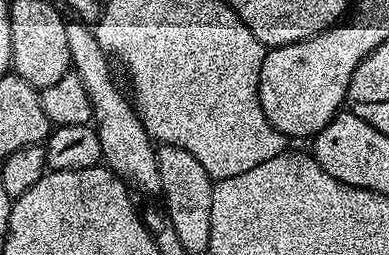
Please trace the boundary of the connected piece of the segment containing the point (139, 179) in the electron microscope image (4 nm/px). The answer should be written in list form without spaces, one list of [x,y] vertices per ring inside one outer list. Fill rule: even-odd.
[[[68,21],[66,42],[70,44],[74,73],[82,81],[86,88],[86,97],[90,97],[92,102],[92,123],[98,133],[98,141],[102,141],[103,166],[124,180],[133,192],[141,191],[144,195],[159,196],[162,180],[156,160],[157,148],[136,114],[133,102],[116,85],[116,79],[112,76],[113,64],[102,45],[98,45],[95,30],[87,23]]]

